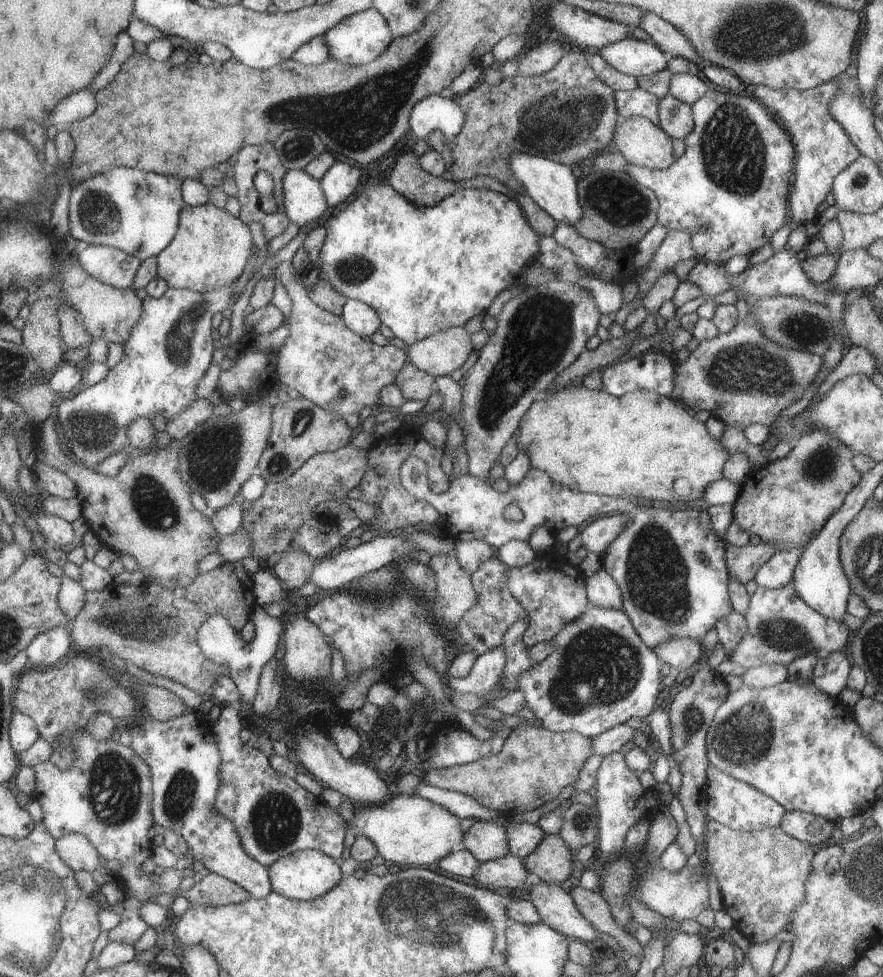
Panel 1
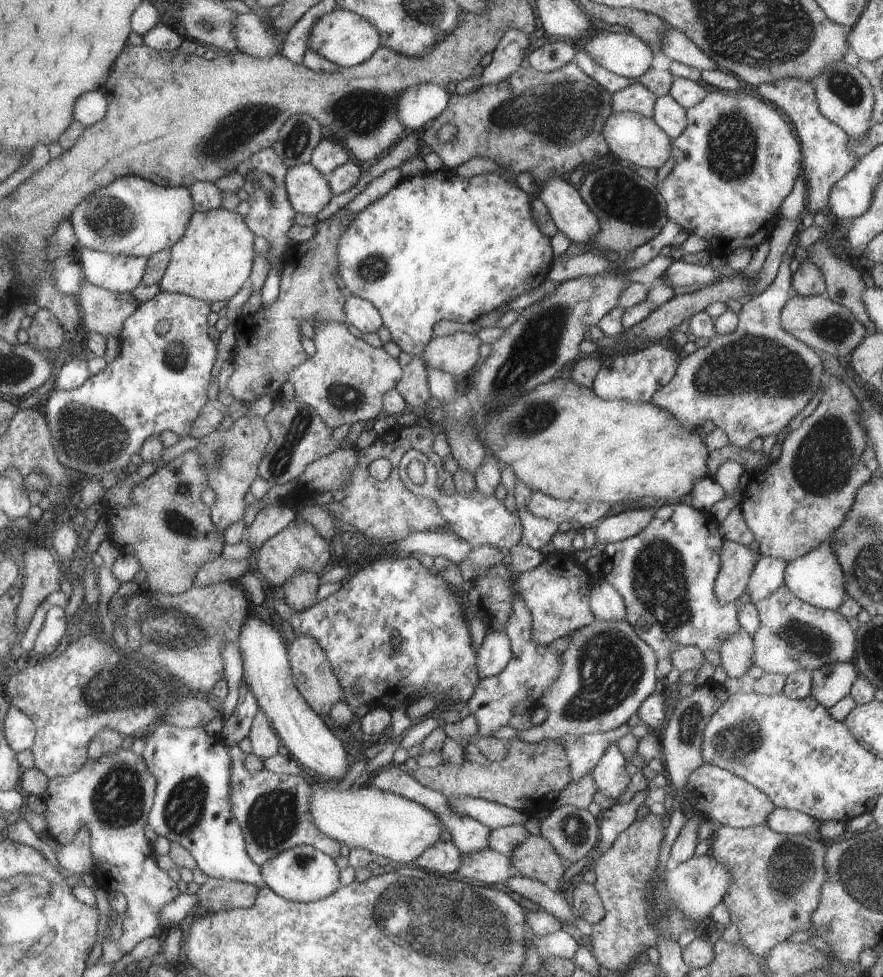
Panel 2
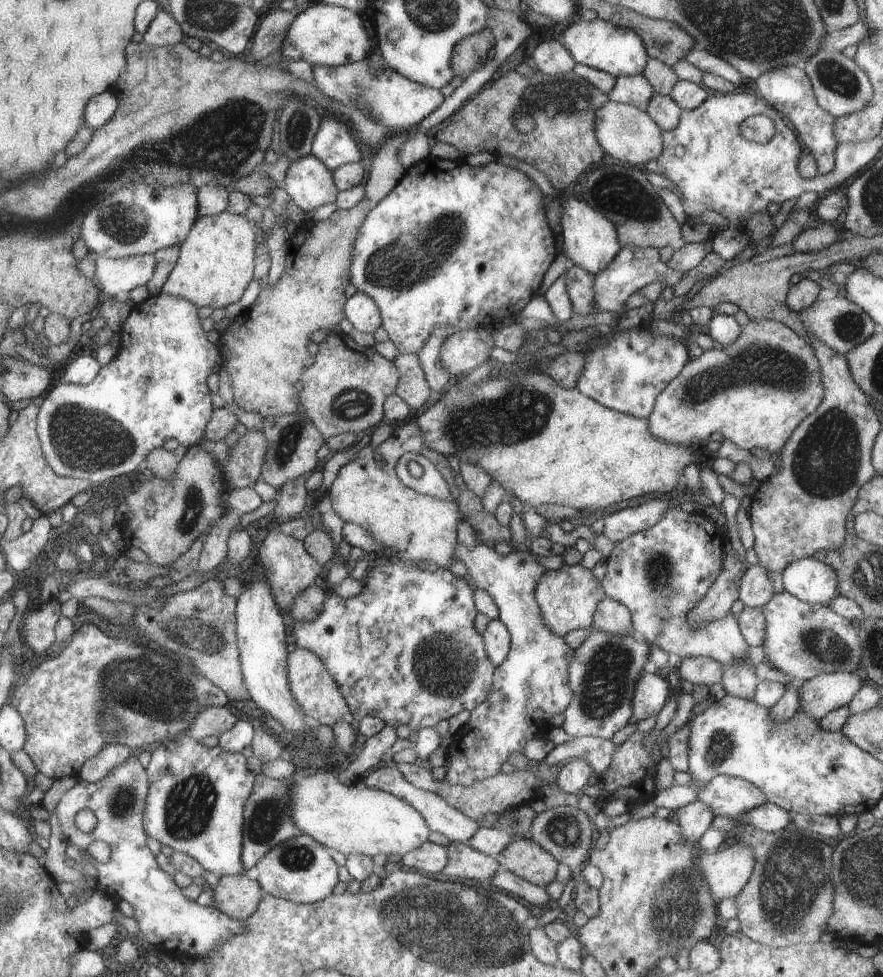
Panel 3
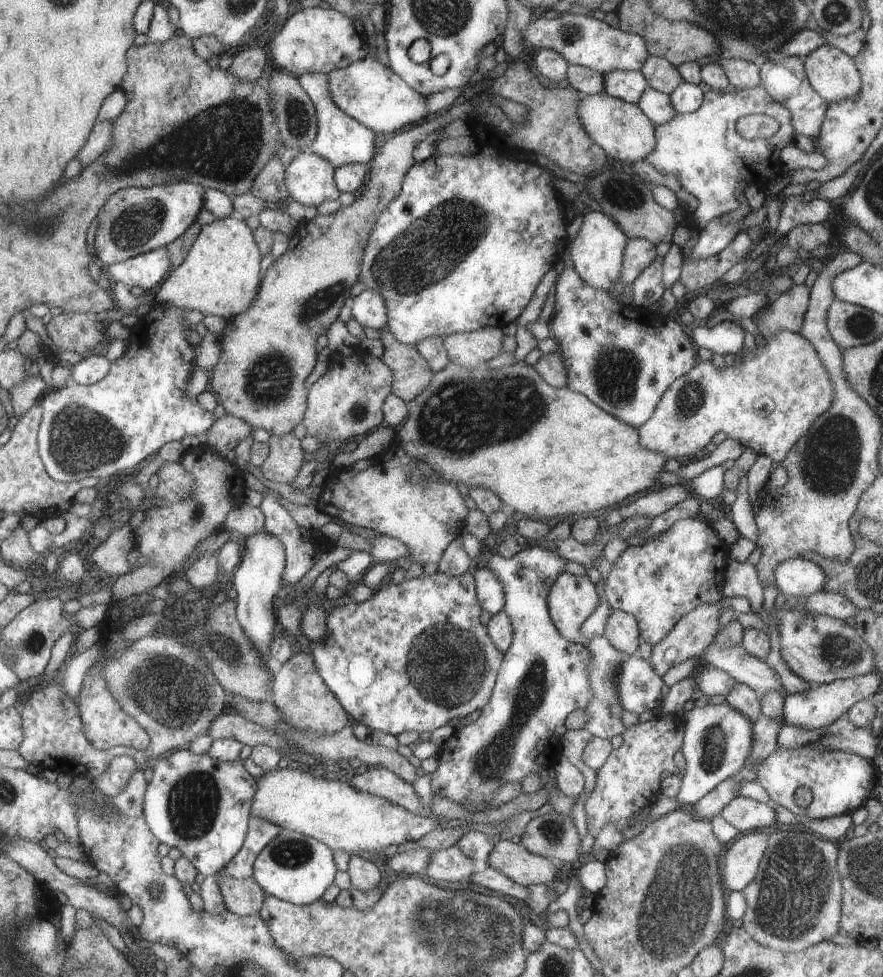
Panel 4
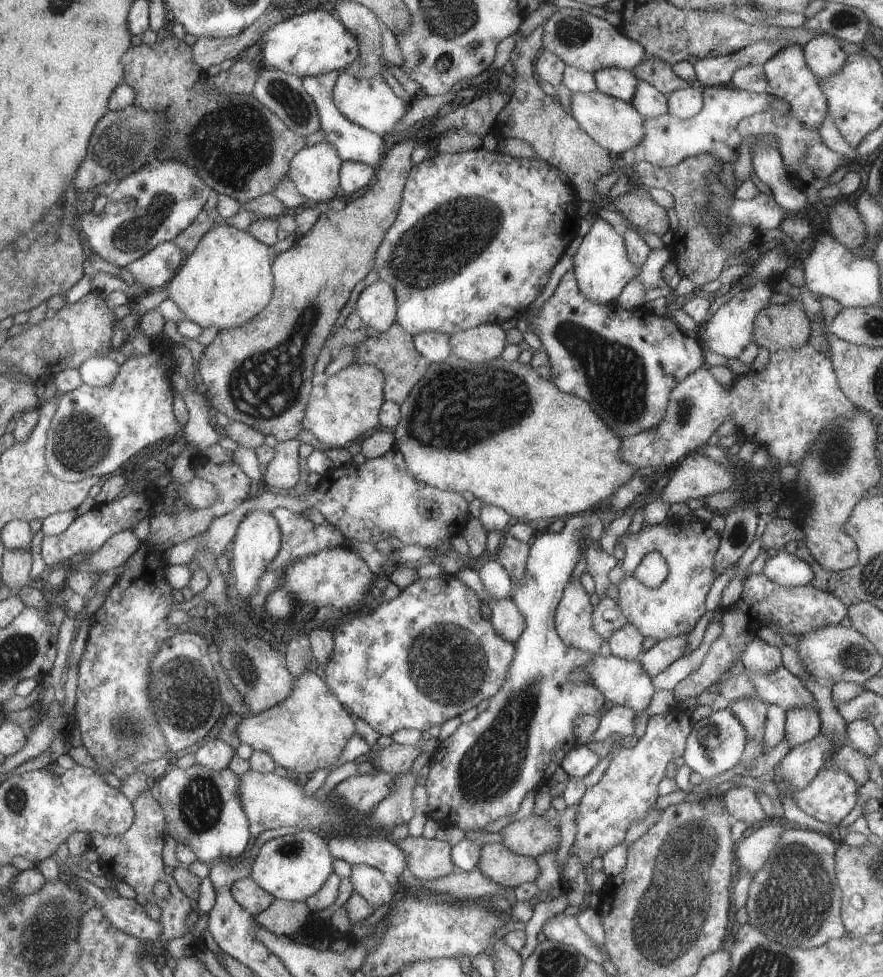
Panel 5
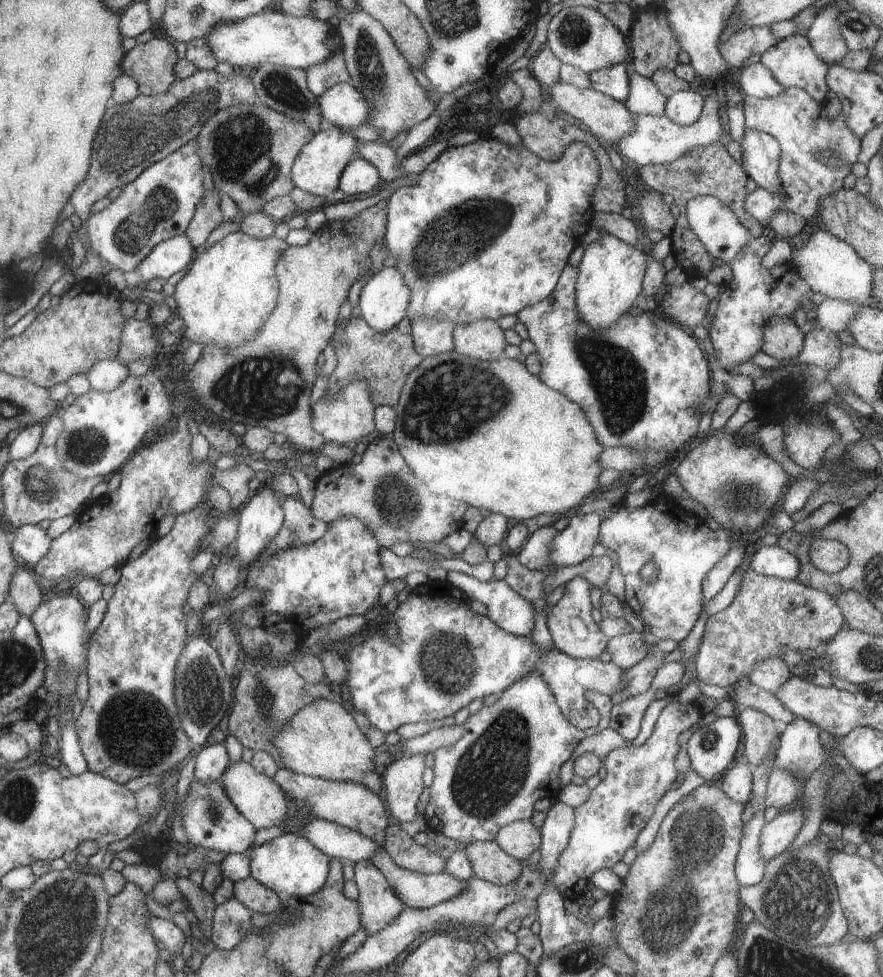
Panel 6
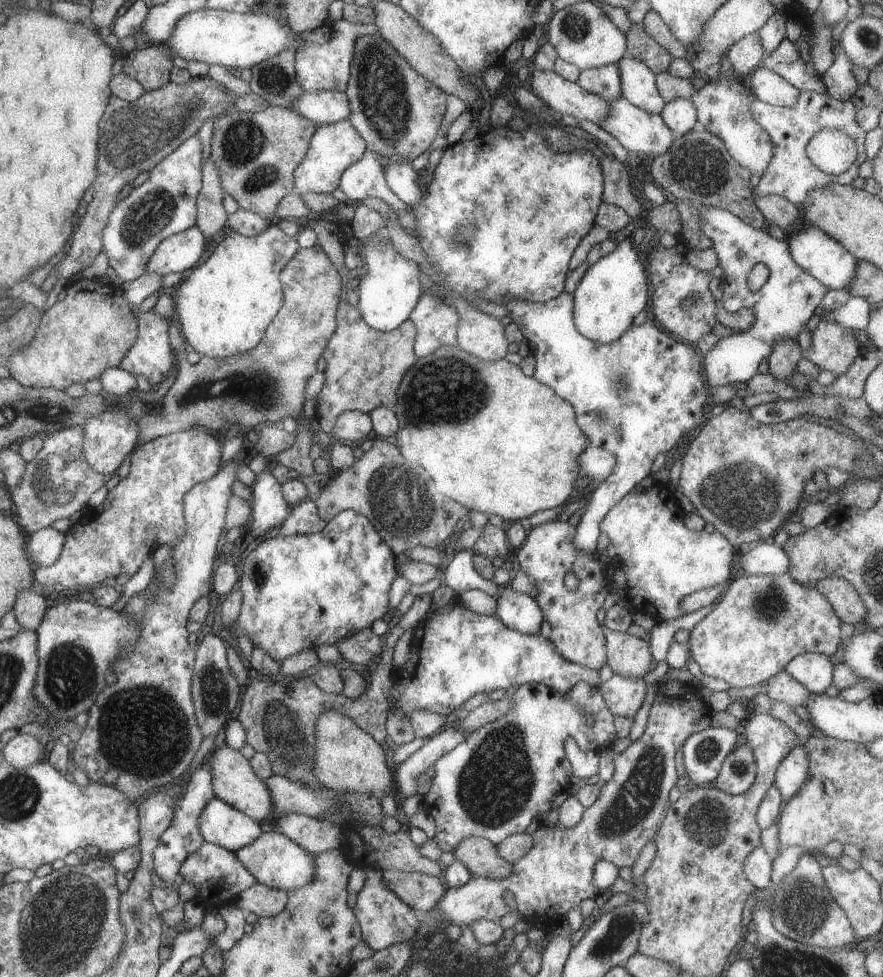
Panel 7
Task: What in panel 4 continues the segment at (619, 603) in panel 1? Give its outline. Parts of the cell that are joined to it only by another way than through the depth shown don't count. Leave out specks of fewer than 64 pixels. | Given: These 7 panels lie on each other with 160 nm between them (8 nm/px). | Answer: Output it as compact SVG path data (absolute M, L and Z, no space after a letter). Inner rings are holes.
M613 610L608 618L604 636L613 643L614 648L628 656L636 652L642 641L636 618L619 610Z

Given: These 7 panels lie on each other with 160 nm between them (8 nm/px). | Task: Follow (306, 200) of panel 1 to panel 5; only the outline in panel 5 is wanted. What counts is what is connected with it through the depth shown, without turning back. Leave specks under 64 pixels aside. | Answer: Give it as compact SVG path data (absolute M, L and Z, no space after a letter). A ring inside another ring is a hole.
M328 141L306 145L293 156L288 177L308 202L326 203L338 192L342 162Z

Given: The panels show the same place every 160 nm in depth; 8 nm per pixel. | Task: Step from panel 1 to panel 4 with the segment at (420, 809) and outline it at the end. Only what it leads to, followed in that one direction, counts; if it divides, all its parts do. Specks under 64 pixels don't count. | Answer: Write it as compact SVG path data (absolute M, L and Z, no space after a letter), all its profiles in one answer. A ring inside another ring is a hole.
M291 767L278 768L275 771L264 773L264 776L257 779L257 792L253 796L250 816L270 821L287 831L296 831L314 837L329 845L331 849L339 852L343 850L350 855L358 855L362 850L381 853L391 844L399 845L406 841L421 839L422 836L428 835L430 831L442 825L432 817L410 812L409 809L402 808L402 805L394 804L393 801L360 792L348 783L339 780L325 780L324 777L315 778L306 771Z

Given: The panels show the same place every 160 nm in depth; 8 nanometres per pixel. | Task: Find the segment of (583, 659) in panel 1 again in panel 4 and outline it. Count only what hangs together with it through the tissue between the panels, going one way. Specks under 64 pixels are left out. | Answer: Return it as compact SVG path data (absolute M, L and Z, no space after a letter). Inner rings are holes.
M594 637L586 646L590 654L593 655L591 664L590 680L592 681L593 699L584 709L590 715L590 720L585 725L585 729L595 737L611 739L617 734L623 735L626 727L622 723L621 716L624 710L621 707L620 697L617 695L616 685L613 684L613 676L617 674L618 668L625 662L628 655L614 648L613 643L606 637Z

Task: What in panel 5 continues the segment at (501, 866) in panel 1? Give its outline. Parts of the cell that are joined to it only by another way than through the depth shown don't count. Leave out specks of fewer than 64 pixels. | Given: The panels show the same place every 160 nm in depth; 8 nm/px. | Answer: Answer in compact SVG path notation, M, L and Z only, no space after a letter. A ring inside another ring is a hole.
M408 835L406 838L394 839L393 843L408 856L408 870L417 879L431 881L457 870L453 854L450 854L453 848L441 837L425 839L423 836Z

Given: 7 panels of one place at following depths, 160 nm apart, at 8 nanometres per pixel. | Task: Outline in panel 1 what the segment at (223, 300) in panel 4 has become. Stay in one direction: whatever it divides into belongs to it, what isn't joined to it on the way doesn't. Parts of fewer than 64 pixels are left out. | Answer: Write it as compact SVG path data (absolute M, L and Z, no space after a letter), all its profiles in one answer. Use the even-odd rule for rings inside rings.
M210 202L197 207L186 205L180 214L176 238L156 256L158 276L166 280L169 288L190 289L197 293L230 287L242 274L252 256L252 248L252 234L245 221L230 216L228 211Z

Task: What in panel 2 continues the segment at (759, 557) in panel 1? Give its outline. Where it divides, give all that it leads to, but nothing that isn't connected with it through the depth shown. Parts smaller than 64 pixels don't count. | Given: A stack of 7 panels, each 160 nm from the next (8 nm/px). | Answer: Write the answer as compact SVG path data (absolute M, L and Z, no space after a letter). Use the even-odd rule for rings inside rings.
M725 540L721 555L722 568L716 580L716 596L722 605L738 603L740 596L746 593L752 569L761 556L746 545L729 540Z

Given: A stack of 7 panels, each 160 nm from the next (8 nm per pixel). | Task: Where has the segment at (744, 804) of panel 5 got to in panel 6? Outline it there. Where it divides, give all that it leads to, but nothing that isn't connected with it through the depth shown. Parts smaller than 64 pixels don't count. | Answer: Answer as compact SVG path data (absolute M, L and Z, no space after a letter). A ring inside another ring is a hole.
M735 763L734 768L726 771L722 780L717 782L717 787L721 788L728 796L738 803L748 802L749 796L753 794L753 774L750 763Z

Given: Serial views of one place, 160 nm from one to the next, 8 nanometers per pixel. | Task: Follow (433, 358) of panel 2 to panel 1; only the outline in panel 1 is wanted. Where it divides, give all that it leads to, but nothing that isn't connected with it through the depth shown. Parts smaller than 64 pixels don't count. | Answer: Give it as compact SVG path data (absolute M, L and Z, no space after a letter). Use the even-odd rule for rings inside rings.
M450 327L406 348L408 358L435 378L462 368L472 352L470 335L464 327Z

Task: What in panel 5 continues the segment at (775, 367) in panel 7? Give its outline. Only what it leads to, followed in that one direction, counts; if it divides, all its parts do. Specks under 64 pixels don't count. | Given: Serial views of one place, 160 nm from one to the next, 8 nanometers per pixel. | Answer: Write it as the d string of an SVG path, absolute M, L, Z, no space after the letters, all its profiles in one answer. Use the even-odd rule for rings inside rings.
M798 301L766 307L754 323L754 342L770 353L777 350L797 349L808 344L811 321Z

